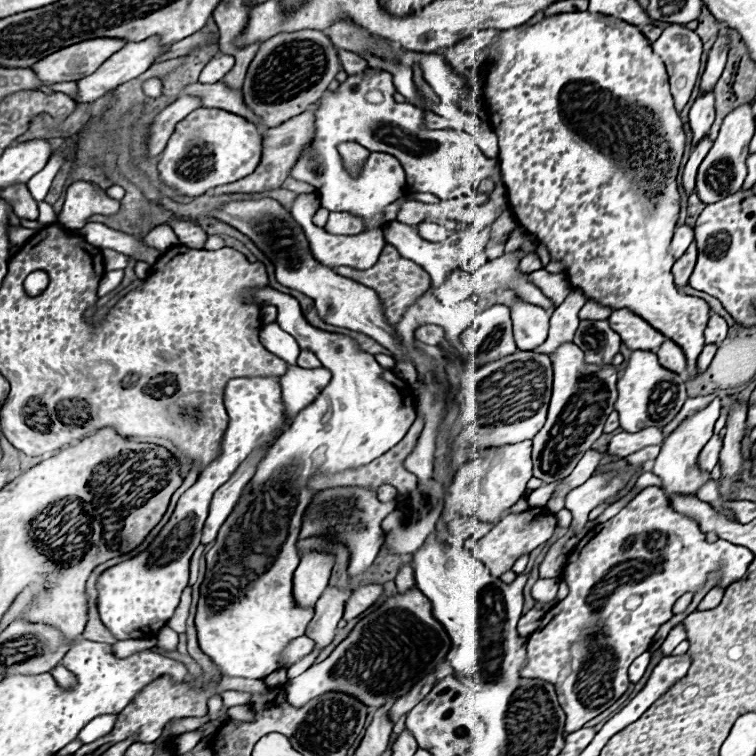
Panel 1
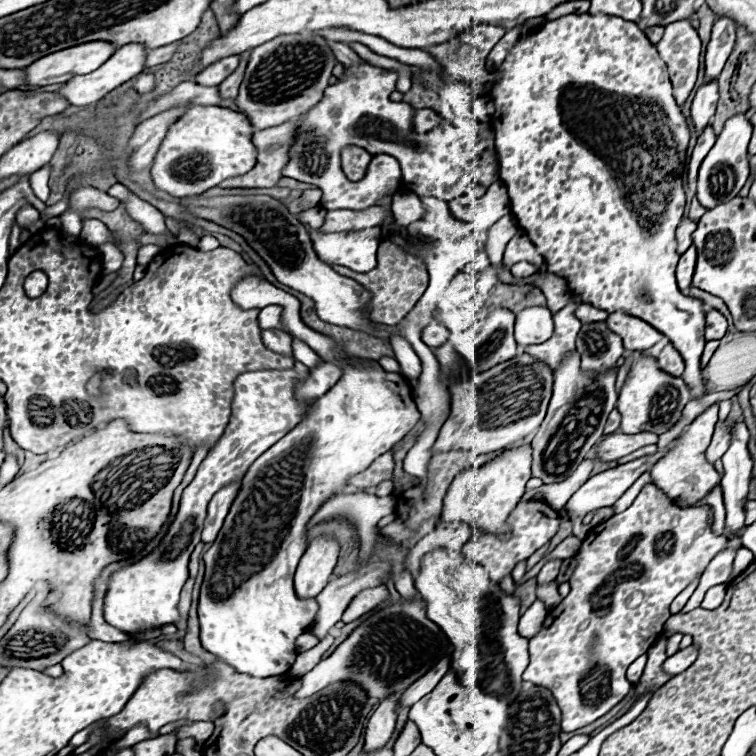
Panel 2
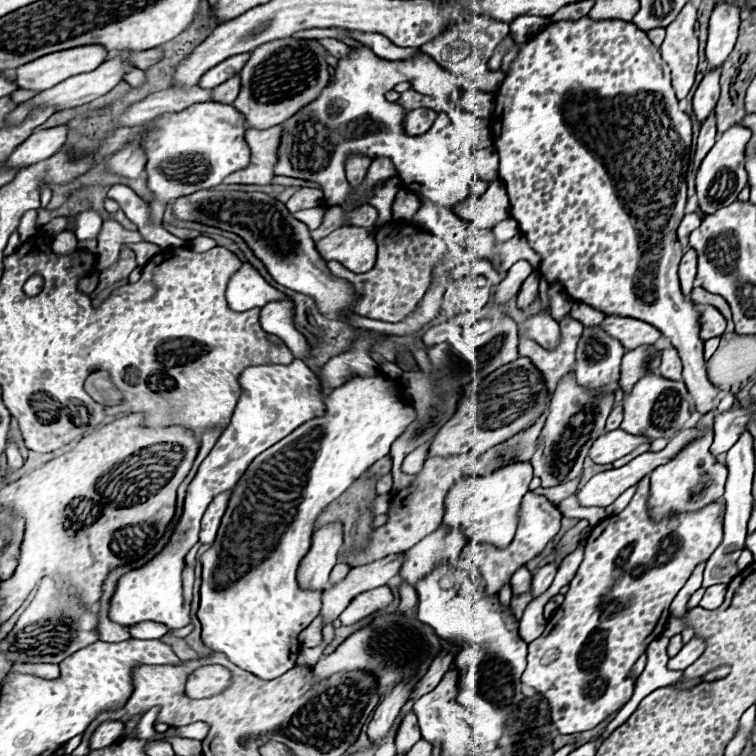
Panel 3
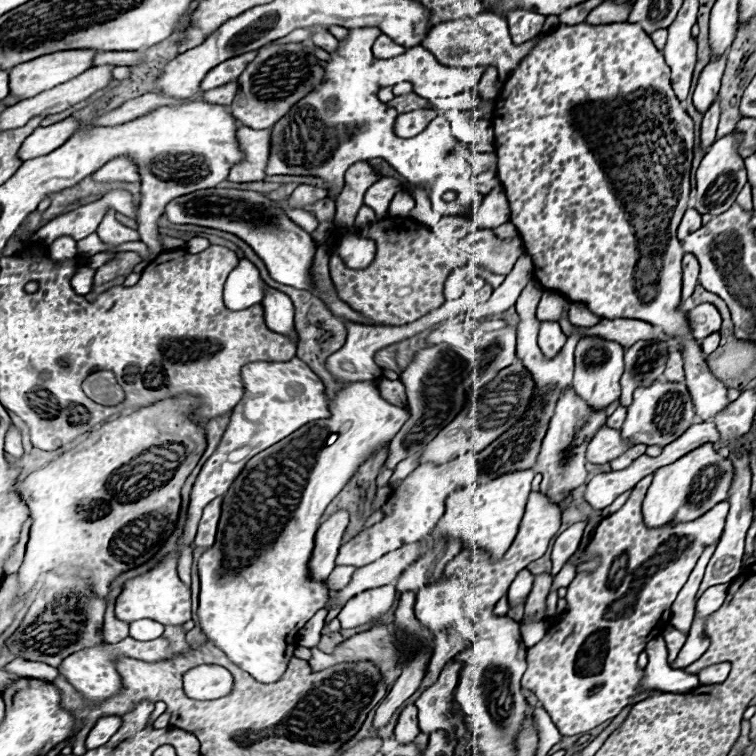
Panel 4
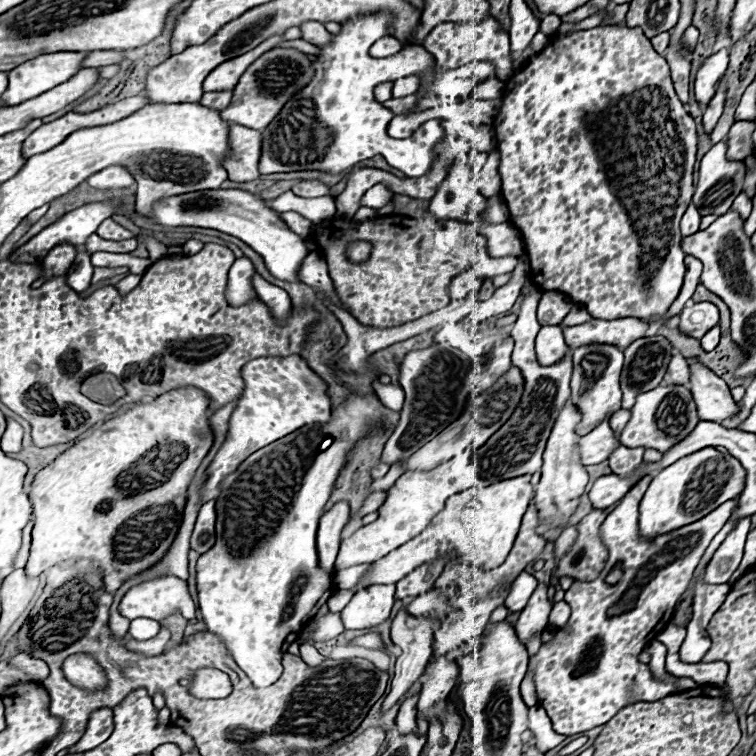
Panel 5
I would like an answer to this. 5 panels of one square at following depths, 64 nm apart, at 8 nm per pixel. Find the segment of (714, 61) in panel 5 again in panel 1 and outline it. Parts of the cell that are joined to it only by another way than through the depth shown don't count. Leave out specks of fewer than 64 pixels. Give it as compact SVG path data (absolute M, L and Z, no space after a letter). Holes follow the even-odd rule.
M706 92L696 98L692 110L690 110L690 130L692 130L692 148L708 136L710 126L714 122L714 94Z

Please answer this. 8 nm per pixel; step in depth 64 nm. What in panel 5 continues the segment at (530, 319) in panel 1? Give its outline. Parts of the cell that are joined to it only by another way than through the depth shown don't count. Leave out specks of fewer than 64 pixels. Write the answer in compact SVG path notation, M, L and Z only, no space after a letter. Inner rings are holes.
M542 326L542 330L536 336L536 354L538 362L548 366L556 364L556 360L562 360L568 352L568 346L564 344L562 328L560 326Z

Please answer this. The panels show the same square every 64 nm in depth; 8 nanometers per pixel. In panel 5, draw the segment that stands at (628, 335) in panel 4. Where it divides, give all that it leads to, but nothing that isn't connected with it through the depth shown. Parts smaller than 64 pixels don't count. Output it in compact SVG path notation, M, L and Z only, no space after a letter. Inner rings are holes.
M616 318L616 320L592 320L578 326L564 326L566 344L572 348L600 342L600 344L614 344L620 350L628 348L638 338L646 336L648 324L638 318Z

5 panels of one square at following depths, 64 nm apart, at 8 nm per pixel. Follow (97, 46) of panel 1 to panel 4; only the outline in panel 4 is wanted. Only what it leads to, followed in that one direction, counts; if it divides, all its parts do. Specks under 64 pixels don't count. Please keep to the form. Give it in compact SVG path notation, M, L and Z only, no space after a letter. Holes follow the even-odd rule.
M92 48L84 52L54 52L52 56L40 56L40 60L20 64L10 72L10 94L32 98L50 90L92 68L96 54L98 52Z

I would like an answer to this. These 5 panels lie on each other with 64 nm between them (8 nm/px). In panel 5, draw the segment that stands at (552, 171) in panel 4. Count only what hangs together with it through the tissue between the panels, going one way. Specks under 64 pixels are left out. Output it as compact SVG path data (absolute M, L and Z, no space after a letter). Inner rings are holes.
M596 26L590 30L572 30L564 34L554 34L542 52L534 54L514 76L506 82L502 94L502 108L494 118L496 146L500 152L500 178L502 178L502 196L510 210L510 222L522 232L526 242L526 254L532 266L532 282L542 290L562 292L570 300L582 304L594 318L614 320L614 318L656 318L658 324L666 326L666 312L676 300L682 280L684 280L684 250L680 248L680 218L684 208L692 200L692 172L696 160L696 124L686 114L684 104L678 100L666 58L660 56L650 40L644 36L642 28L628 26ZM688 358L688 368L690 368L690 390L694 396L700 420L720 422L738 412L738 406L732 400L730 388L722 378L718 378L712 370L708 370L696 358Z

